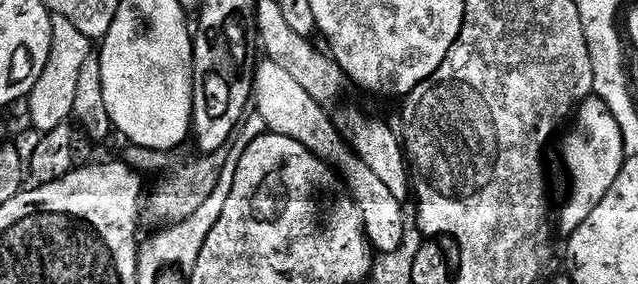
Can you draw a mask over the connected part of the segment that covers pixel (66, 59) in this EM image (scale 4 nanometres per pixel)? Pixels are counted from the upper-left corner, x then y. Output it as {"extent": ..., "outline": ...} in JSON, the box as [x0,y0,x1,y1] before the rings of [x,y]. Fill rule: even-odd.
{"extent":[27,16,95,134],"outline":[[[53,16],[51,22],[51,54],[47,58],[47,66],[35,82],[35,86],[29,91],[27,105],[29,104],[29,116],[33,124],[38,128],[38,133],[44,134],[55,130],[55,126],[66,123],[72,117],[72,106],[75,103],[75,90],[78,89],[79,72],[83,66],[91,62],[92,54],[95,52],[94,41],[69,22],[66,18]]]}

